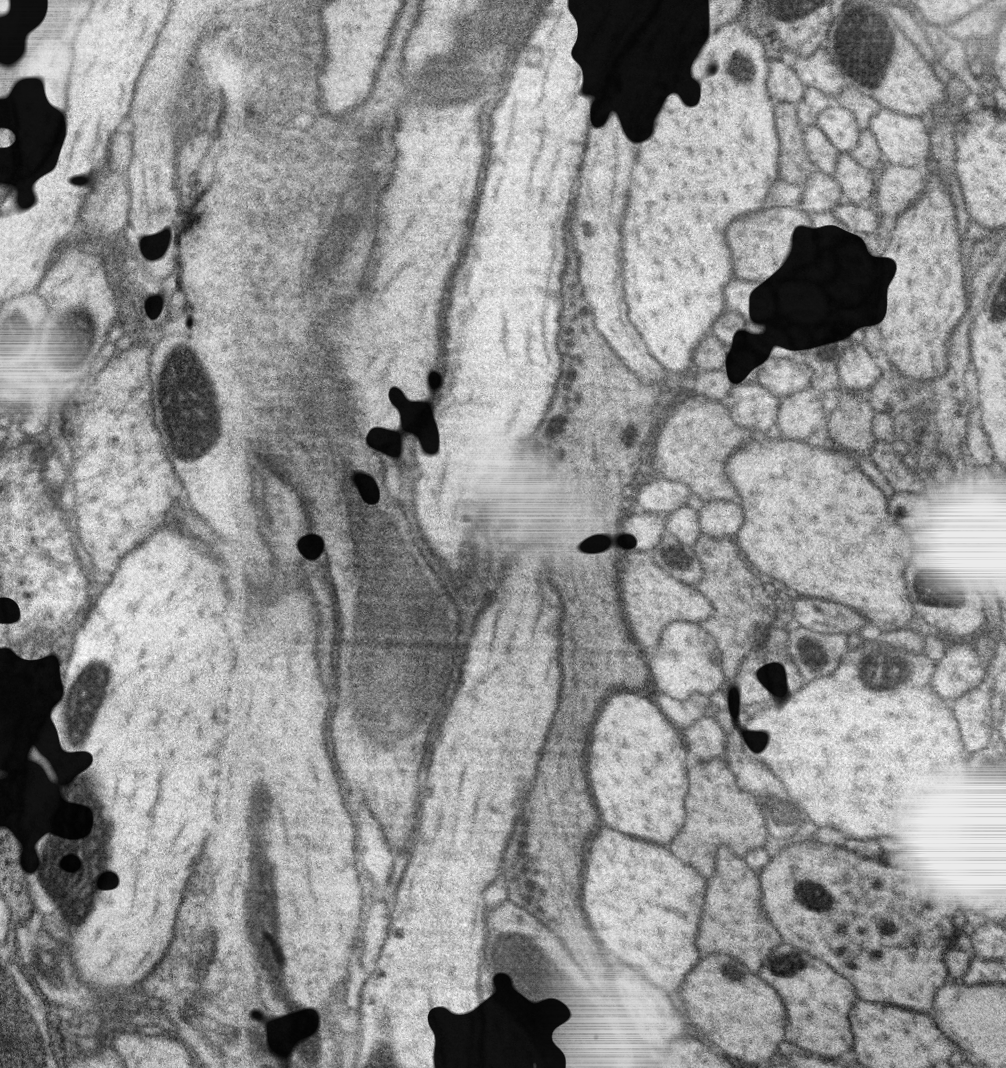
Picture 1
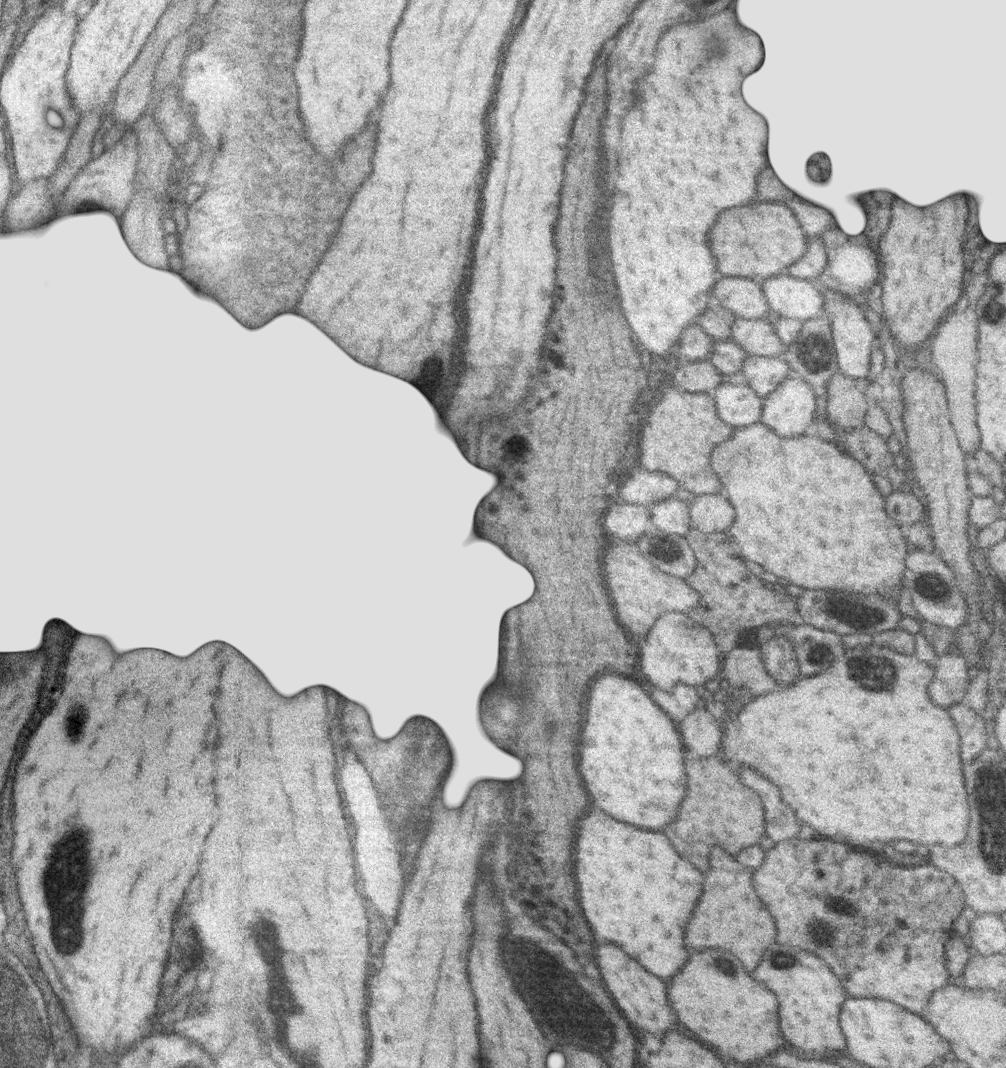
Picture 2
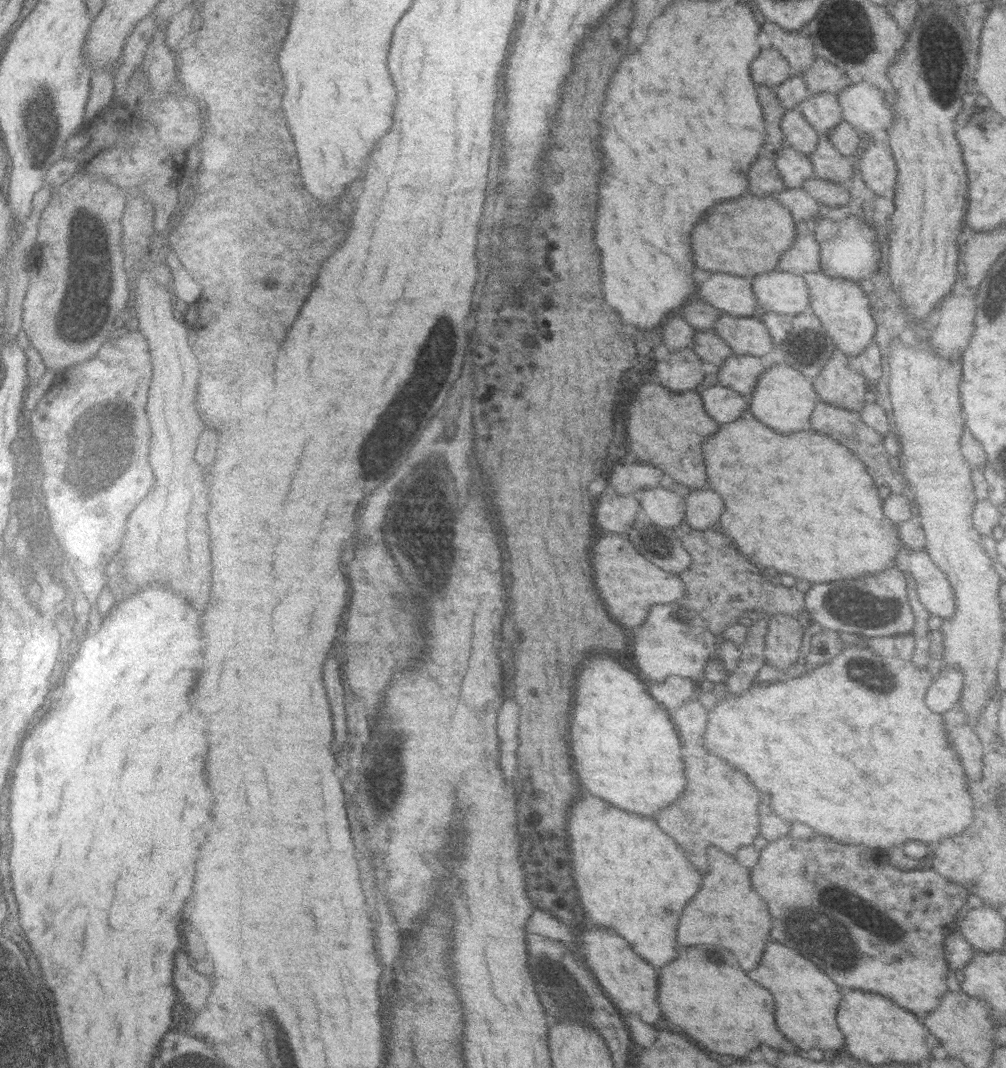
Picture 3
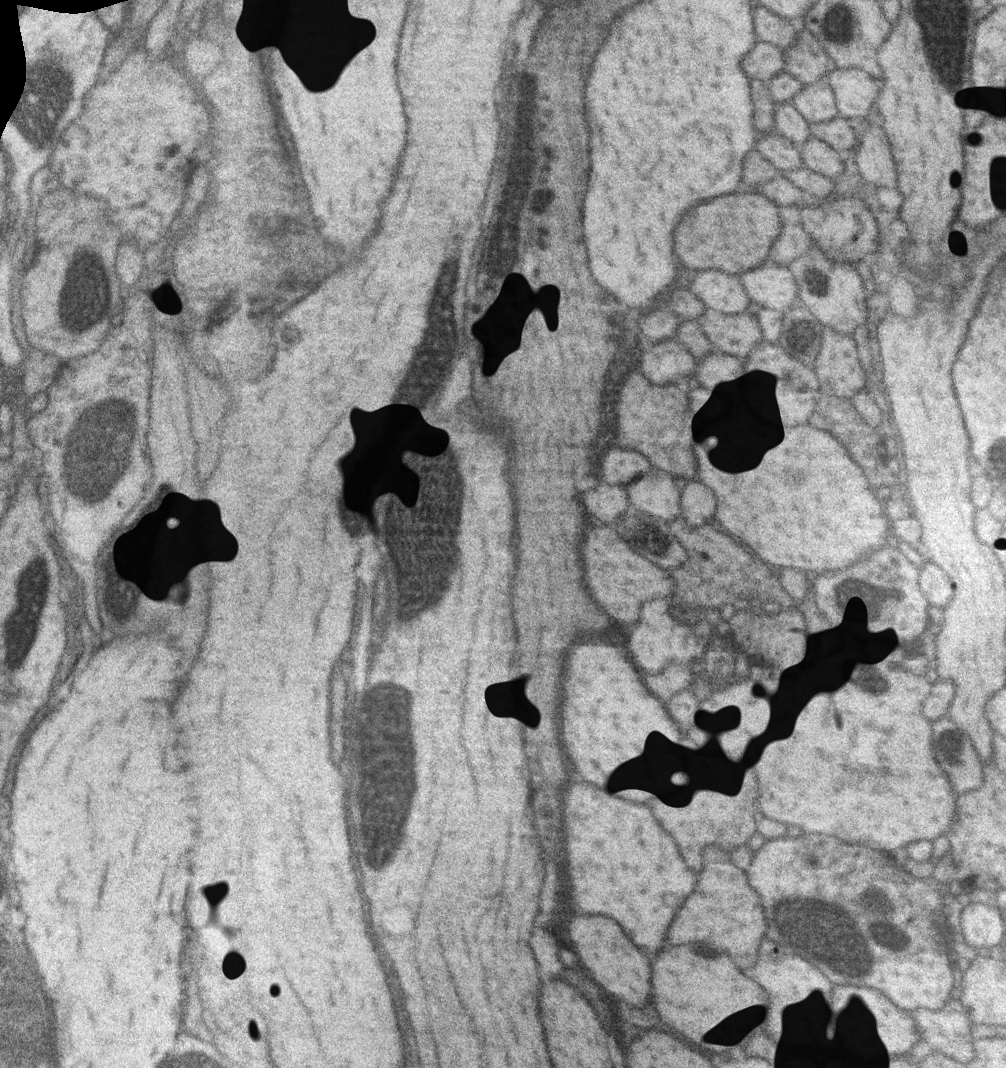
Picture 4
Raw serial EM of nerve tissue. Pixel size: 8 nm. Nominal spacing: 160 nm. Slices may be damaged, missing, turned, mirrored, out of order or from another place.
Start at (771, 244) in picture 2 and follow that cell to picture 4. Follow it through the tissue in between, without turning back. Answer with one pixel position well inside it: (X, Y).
(736, 234)

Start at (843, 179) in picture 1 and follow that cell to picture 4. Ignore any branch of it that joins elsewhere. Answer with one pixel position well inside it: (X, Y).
(818, 155)

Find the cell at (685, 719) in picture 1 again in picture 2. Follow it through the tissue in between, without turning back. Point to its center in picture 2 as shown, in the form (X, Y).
(685, 698)

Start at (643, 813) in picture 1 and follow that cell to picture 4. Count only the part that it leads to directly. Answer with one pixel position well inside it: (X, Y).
(618, 735)

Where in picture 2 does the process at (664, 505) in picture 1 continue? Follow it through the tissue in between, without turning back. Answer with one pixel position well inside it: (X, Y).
(645, 487)

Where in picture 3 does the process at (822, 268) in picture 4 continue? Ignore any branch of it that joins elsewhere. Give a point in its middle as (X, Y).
(846, 314)

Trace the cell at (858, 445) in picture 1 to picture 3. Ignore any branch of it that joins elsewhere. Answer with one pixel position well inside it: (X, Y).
(839, 385)

